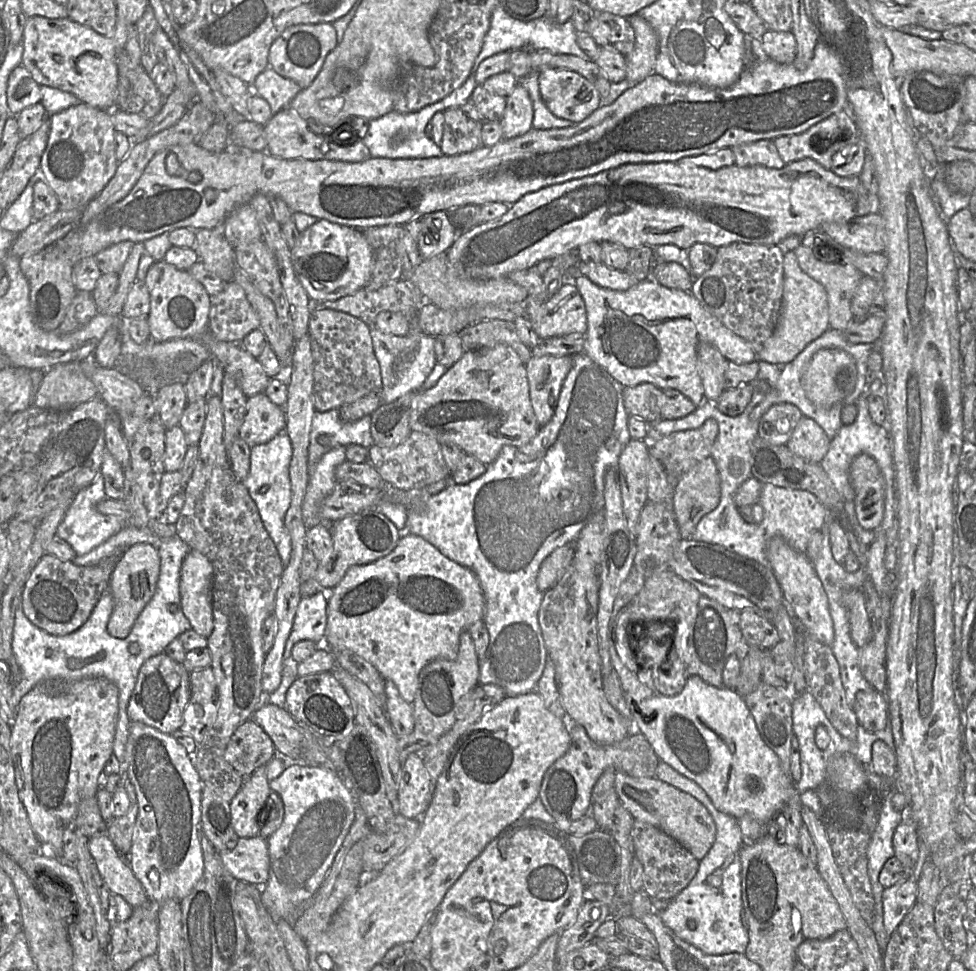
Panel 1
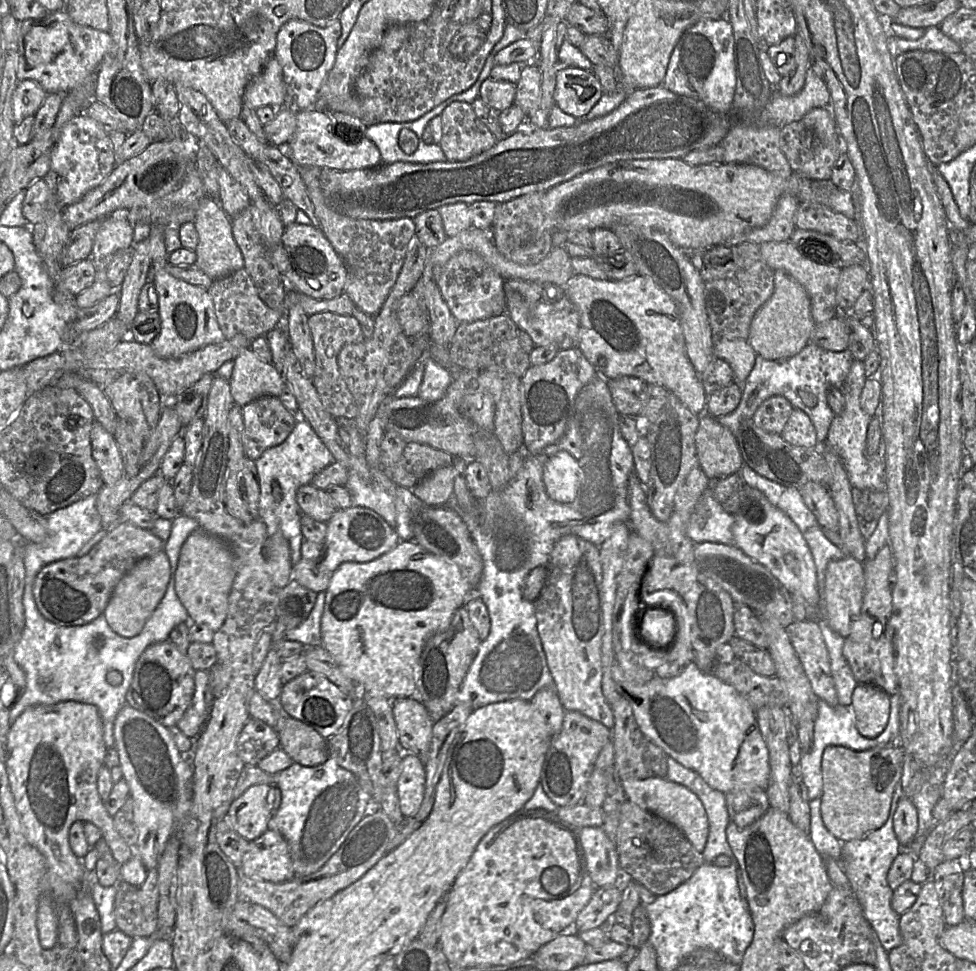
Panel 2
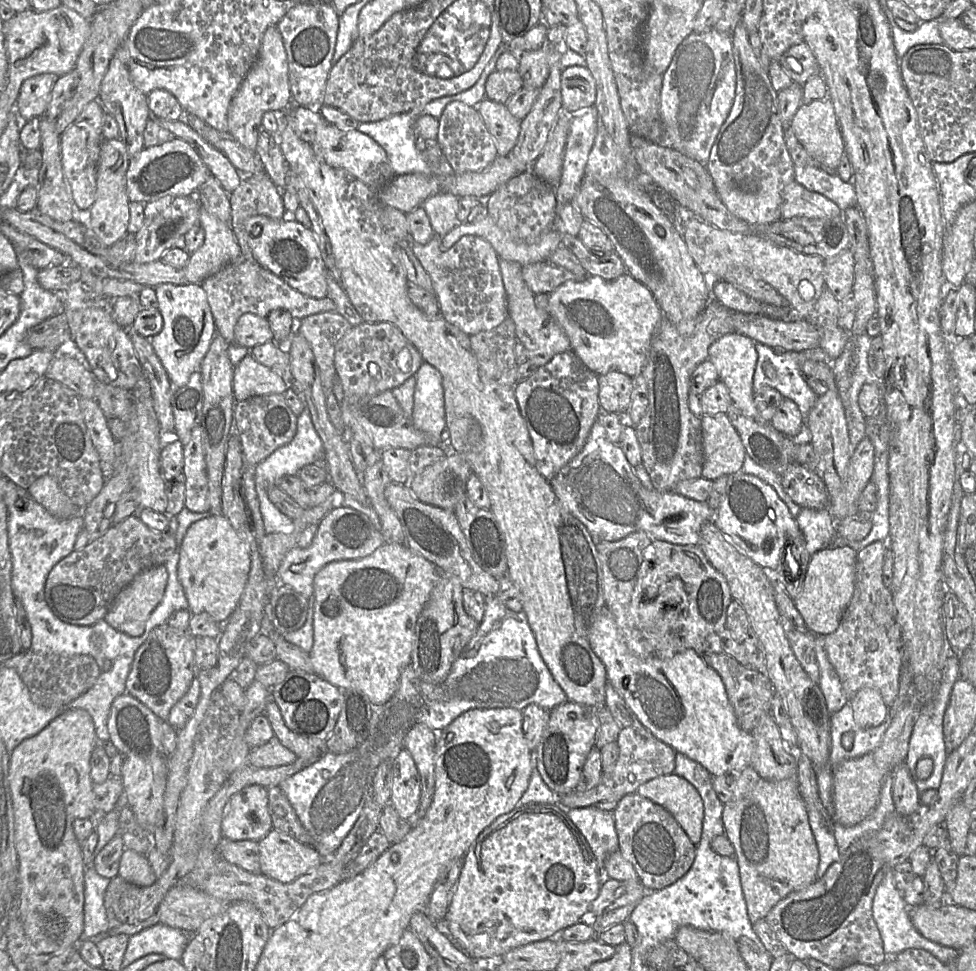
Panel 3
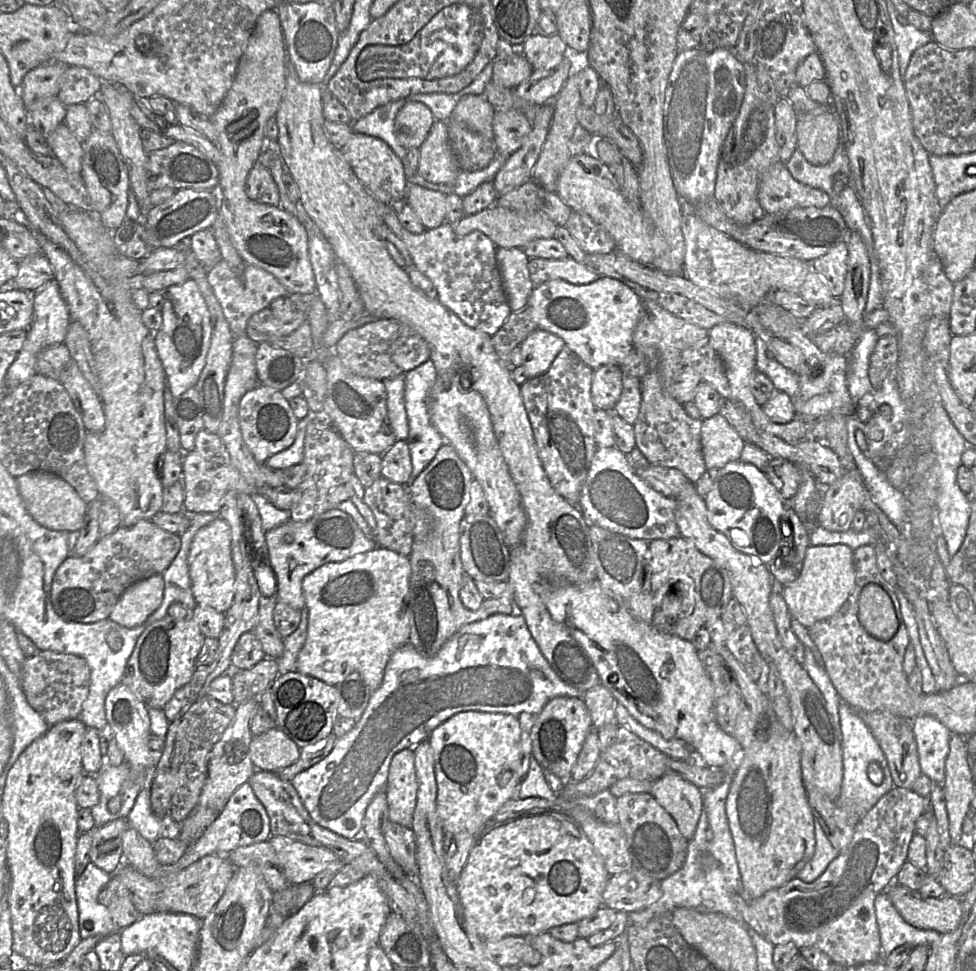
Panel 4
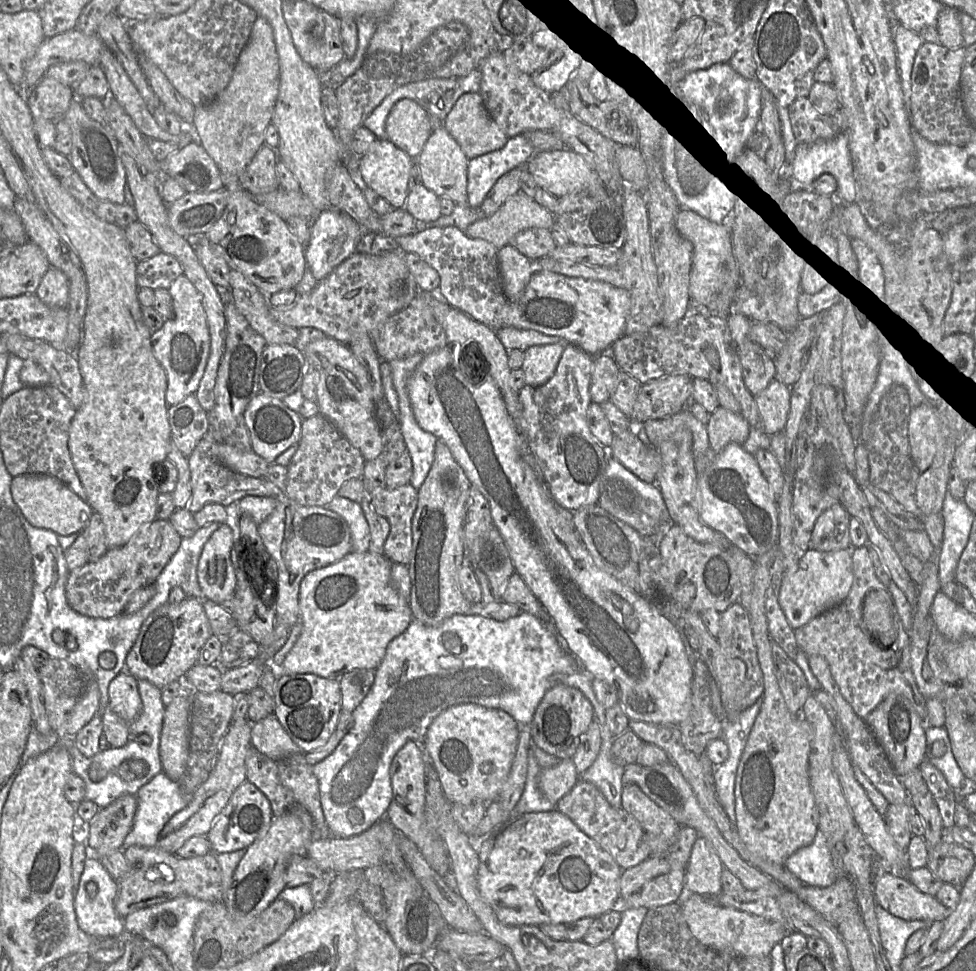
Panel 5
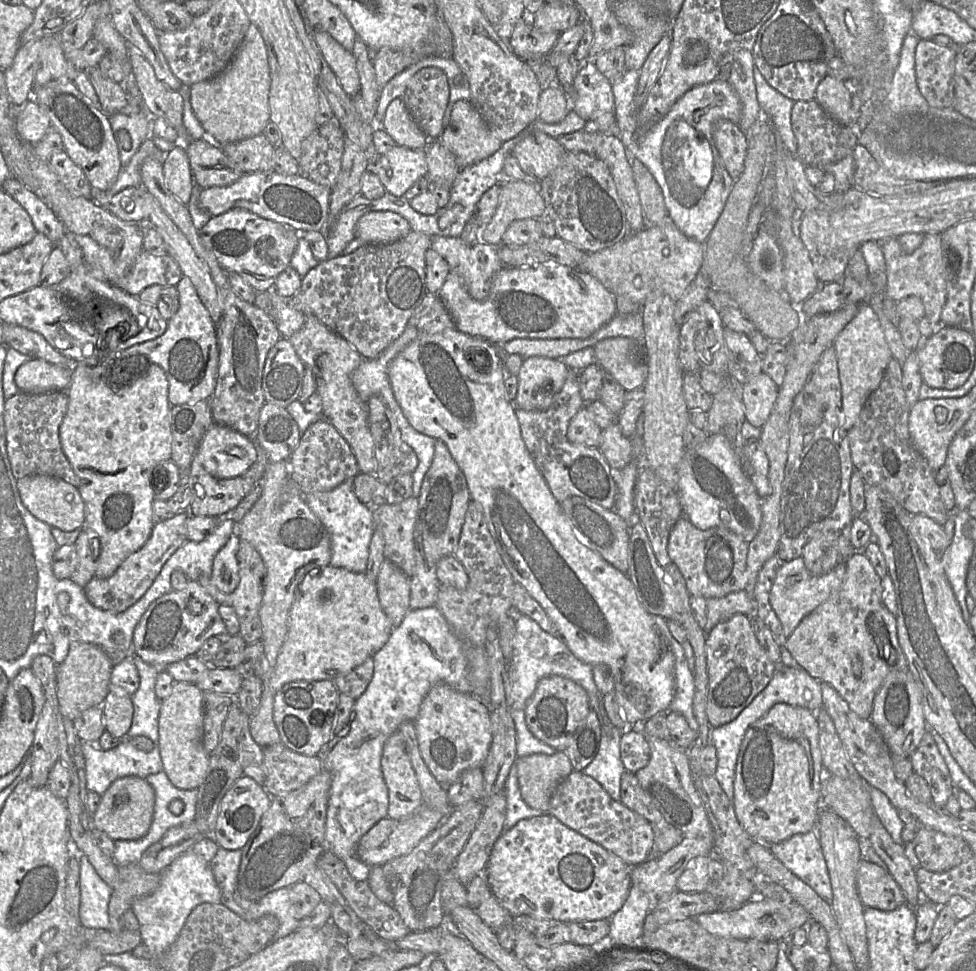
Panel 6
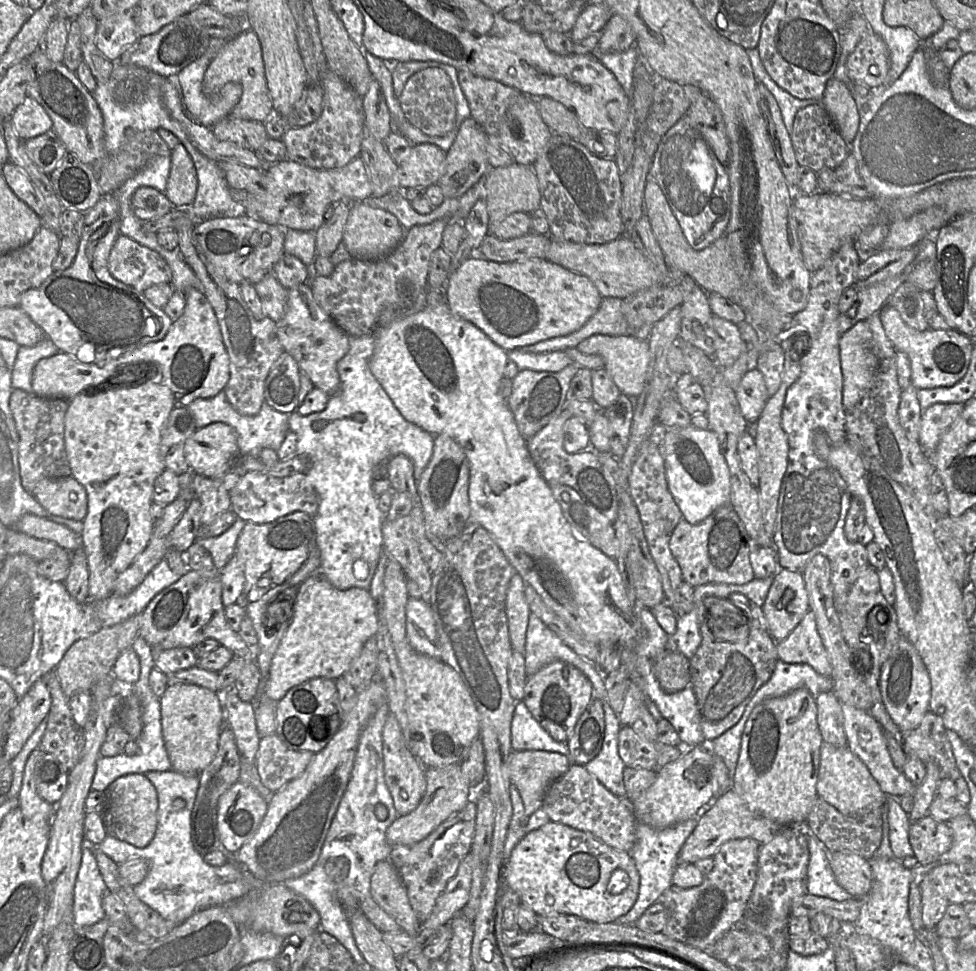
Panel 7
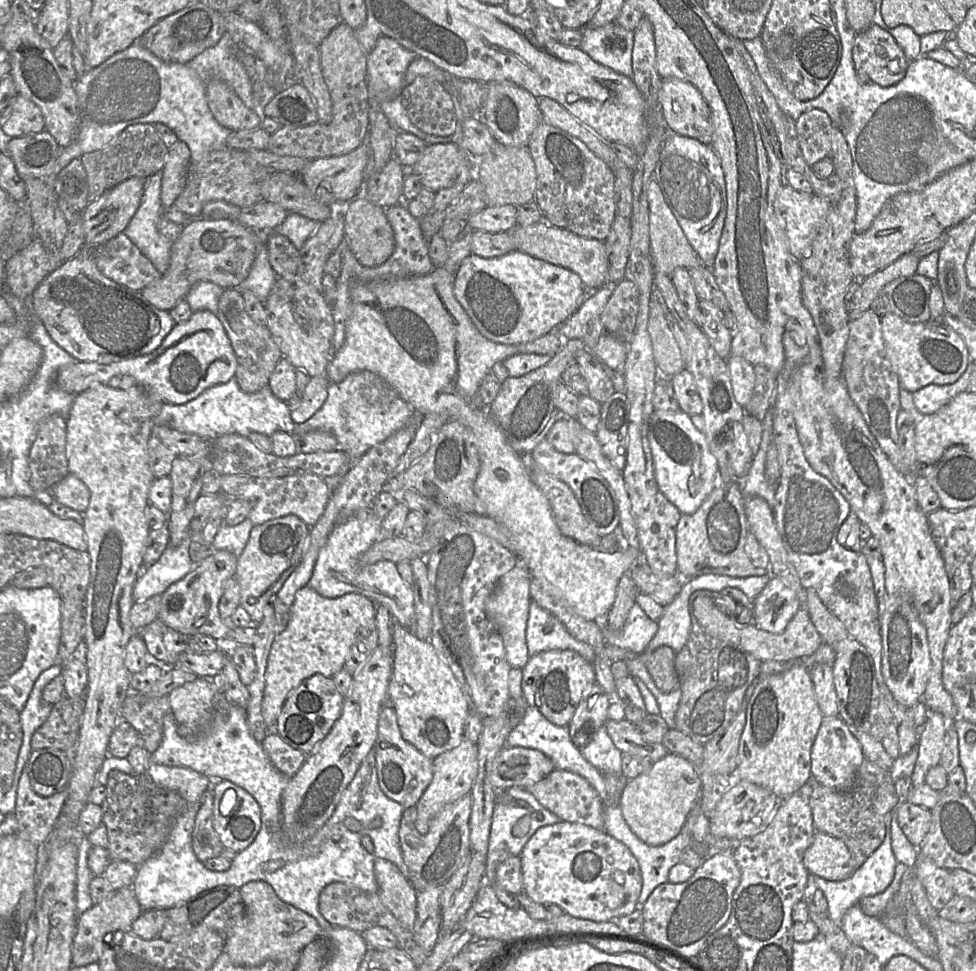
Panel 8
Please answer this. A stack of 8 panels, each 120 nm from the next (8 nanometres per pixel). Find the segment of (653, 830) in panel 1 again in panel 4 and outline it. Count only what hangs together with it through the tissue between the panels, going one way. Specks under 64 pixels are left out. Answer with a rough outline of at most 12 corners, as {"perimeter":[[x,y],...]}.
{"perimeter":[[650,793],[616,802],[638,870],[656,880],[678,871],[688,841]]}

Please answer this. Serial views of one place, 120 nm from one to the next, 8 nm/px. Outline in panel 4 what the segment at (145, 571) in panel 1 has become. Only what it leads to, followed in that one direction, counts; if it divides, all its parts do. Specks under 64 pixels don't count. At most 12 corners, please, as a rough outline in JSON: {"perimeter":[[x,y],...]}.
{"perimeter":[[162,574],[132,584],[109,619],[143,624],[160,606]]}

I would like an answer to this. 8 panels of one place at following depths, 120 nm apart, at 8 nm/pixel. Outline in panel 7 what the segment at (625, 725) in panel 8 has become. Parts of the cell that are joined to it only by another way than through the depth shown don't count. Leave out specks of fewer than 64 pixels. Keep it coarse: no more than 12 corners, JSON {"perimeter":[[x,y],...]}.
{"perimeter":[[622,726],[618,754],[626,767],[655,770],[657,751]]}

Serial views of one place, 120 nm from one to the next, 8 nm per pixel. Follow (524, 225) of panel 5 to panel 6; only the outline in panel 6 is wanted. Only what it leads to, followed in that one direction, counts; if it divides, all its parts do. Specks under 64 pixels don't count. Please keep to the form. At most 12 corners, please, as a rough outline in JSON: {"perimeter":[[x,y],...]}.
{"perimeter":[[505,179],[480,239],[498,247],[513,221],[538,219],[538,186]]}

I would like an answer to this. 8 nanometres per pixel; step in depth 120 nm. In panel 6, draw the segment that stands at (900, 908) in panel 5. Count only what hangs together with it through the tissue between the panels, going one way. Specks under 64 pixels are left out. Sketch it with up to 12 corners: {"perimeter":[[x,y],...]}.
{"perimeter":[[863,857],[856,882],[865,908],[906,903],[888,870]]}

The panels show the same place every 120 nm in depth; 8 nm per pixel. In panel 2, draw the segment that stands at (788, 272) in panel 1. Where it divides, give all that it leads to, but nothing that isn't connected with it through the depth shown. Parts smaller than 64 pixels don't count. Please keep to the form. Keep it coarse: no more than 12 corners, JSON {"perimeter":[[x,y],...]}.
{"perimeter":[[776,270],[774,291],[747,338],[756,355],[784,360],[815,327],[805,289]]}

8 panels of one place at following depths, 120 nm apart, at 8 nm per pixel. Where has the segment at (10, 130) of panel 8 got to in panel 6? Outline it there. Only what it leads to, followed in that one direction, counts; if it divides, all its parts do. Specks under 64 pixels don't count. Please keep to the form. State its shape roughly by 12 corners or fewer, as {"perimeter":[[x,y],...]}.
{"perimeter":[[30,98],[16,114],[16,130],[29,144],[52,128],[48,115]]}

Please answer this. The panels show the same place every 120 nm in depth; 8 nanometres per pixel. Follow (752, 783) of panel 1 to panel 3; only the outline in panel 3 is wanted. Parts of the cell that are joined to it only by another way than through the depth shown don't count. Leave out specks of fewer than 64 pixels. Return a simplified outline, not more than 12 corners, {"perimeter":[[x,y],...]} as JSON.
{"perimeter":[[611,612],[588,640],[652,735],[712,776],[750,766],[719,674],[693,649],[641,659]]}

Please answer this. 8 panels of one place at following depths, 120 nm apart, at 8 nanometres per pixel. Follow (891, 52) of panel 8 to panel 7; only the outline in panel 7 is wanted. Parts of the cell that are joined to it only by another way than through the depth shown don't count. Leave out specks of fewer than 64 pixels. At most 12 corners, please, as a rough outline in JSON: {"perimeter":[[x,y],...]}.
{"perimeter":[[871,30],[846,62],[850,82],[883,84],[887,45]]}

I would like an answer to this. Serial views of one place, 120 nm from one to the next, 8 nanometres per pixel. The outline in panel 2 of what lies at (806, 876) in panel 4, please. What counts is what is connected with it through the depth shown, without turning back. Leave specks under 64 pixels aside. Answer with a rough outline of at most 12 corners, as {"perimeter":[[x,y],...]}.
{"perimeter":[[821,799],[809,802],[809,836],[824,862],[841,861],[842,842],[825,826]]}

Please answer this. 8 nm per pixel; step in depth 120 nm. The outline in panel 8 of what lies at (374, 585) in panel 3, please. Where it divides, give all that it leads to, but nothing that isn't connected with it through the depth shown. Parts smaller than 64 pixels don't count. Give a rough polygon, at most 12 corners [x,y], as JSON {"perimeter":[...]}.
{"perimeter":[[296,592],[267,661],[261,714],[344,668],[377,604],[358,593]]}

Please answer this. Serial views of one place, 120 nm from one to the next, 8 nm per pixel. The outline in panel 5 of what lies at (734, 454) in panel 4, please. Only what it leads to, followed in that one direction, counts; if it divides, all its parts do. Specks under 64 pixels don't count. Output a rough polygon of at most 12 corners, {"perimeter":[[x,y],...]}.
{"perimeter":[[718,406],[705,423],[715,454],[742,445],[749,424],[740,413]]}

